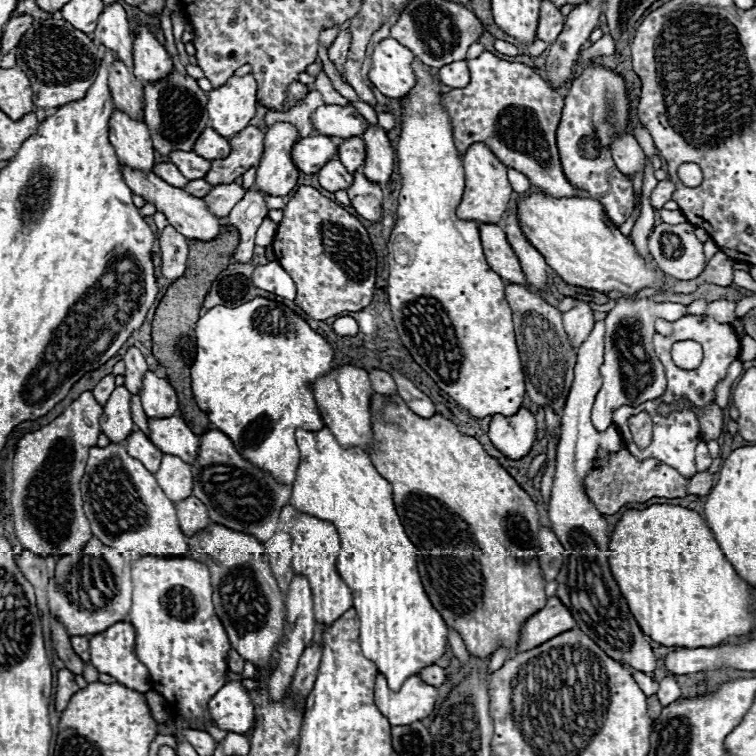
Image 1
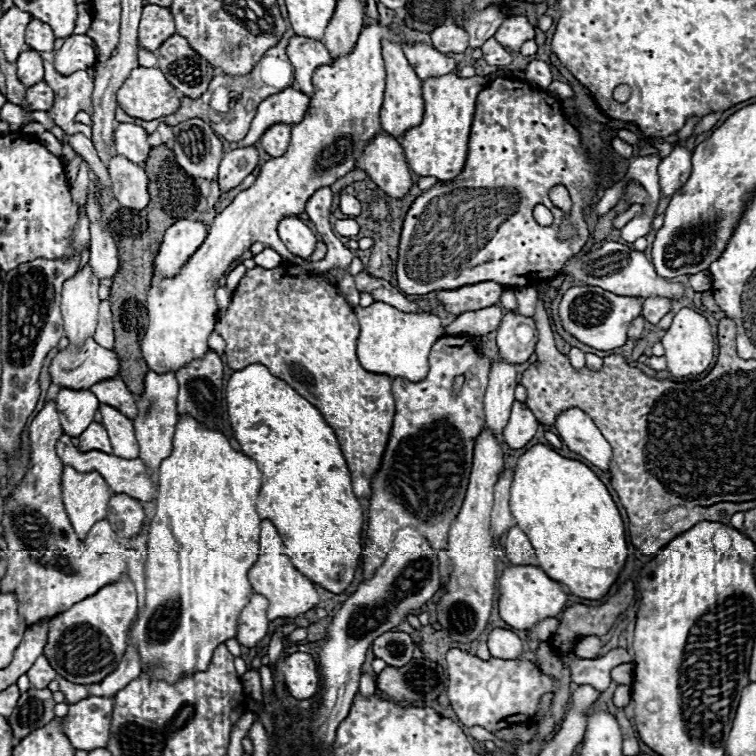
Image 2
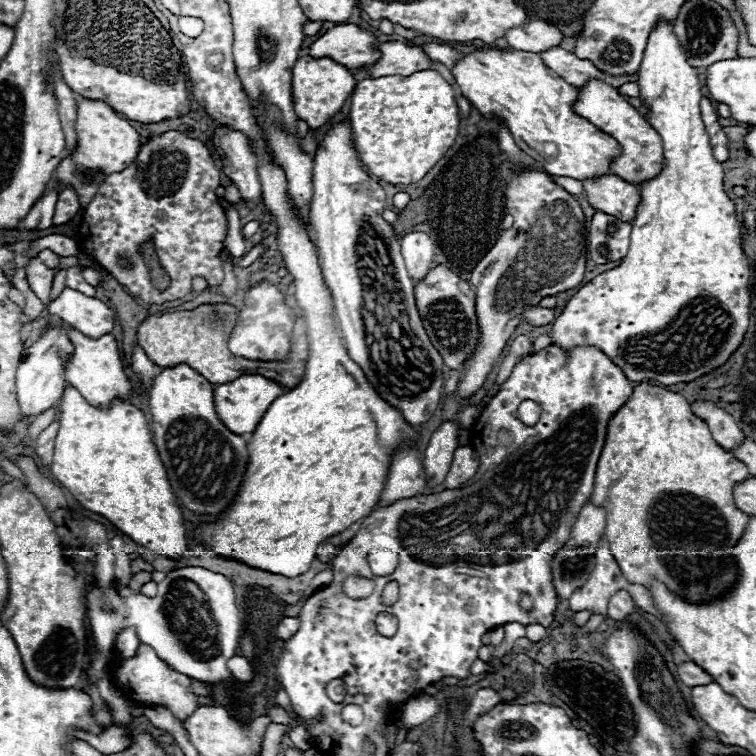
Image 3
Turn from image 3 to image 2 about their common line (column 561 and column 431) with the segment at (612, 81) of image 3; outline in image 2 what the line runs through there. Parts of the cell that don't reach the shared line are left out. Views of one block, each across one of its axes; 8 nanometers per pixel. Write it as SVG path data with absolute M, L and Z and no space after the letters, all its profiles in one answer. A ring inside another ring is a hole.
M410 42L404 46L404 54L408 58L408 62L414 66L416 74L424 80L430 76L442 76L442 74L450 74L456 70L456 62L454 58L444 56L442 52L434 50L428 44L422 42Z

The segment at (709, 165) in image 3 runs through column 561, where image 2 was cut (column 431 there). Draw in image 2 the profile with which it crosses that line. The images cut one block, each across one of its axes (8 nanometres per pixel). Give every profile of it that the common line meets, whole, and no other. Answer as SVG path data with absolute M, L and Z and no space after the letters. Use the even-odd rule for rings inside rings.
M374 302L368 308L356 306L354 310L360 320L356 352L364 370L404 380L422 380L422 376L426 376L428 352L432 344L444 336L444 326L440 324L438 316L432 316L430 312L406 314L382 302Z

